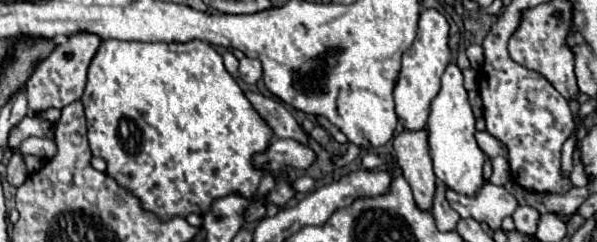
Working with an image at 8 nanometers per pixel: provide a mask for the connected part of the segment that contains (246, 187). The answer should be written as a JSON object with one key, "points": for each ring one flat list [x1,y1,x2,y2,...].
{"points":[[107,39,101,43,97,55,93,57,89,71,87,71,87,87,81,97,81,103,85,107,87,117,87,129,89,129,89,145,93,157,101,157,107,163,105,175,113,177,127,193,133,193,141,201,141,209,153,213,161,221,169,221,173,217,187,217,189,213,205,215,213,201,229,195,241,195,245,199,253,197,253,193,259,189,261,179,267,173,257,173,253,169,253,153,261,153,265,145,273,139,273,133,269,133,269,125,257,117,257,111,253,105,249,105,249,99,243,95,237,81,227,73,221,55,205,41,189,41,189,43,141,43,141,41,119,41,119,39]]}

